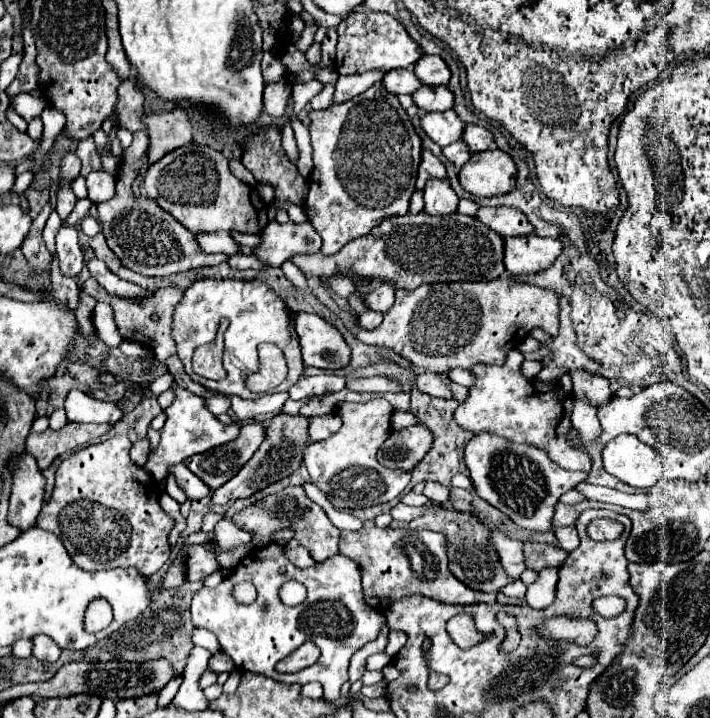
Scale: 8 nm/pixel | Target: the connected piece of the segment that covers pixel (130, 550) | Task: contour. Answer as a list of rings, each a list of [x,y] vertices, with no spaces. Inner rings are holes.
[[[122,435],[66,457],[56,473],[52,499],[38,515],[36,527],[56,533],[76,565],[86,571],[136,567],[142,575],[152,575],[170,557],[166,539],[174,519],[158,503],[160,489],[154,477],[130,461],[130,447],[130,439]]]

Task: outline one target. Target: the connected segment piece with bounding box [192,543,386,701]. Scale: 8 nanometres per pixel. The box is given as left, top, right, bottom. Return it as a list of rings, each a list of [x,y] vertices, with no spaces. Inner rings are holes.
[[[270,543],[256,547],[246,557],[248,563],[242,563],[224,579],[218,587],[202,587],[192,599],[192,623],[196,627],[210,629],[222,647],[222,651],[234,661],[238,669],[272,677],[282,683],[322,683],[328,701],[340,699],[340,687],[348,681],[348,663],[350,657],[368,641],[376,639],[380,629],[386,625],[386,617],[366,605],[362,597],[361,567],[348,557],[335,555],[316,567],[298,569],[286,555],[282,545]],[[250,581],[254,583],[258,597],[252,605],[240,605],[232,597],[232,587],[236,583]],[[286,581],[300,581],[308,589],[306,601],[294,607],[284,607],[278,593]],[[304,641],[312,641],[322,651],[316,665],[302,669],[292,675],[280,675],[274,671],[274,665],[290,655]]]

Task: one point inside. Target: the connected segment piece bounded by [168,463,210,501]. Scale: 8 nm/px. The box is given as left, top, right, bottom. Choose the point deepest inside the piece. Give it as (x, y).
(185, 479)

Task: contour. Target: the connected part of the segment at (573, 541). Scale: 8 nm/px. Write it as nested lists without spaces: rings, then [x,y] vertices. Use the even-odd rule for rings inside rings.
[[[566,527],[566,529],[556,529],[554,531],[556,533],[556,537],[558,537],[558,543],[560,543],[560,547],[564,549],[564,551],[572,551],[572,549],[576,549],[576,545],[580,543],[580,539],[578,539],[578,533],[576,533],[576,529],[574,527]]]

